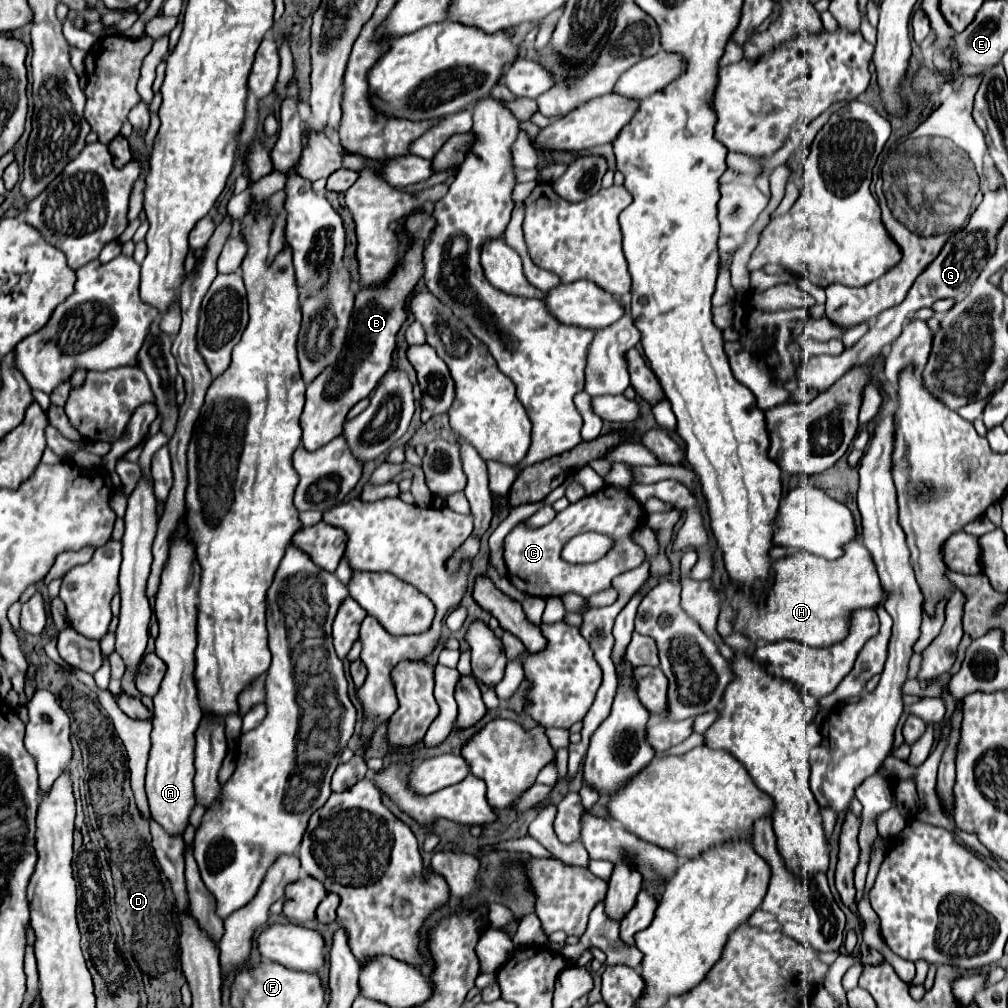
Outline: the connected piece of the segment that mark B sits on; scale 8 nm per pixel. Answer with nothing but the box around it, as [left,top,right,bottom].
[301,212,435,452]

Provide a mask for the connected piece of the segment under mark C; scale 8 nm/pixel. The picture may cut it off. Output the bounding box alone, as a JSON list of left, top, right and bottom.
[505,486,645,598]

